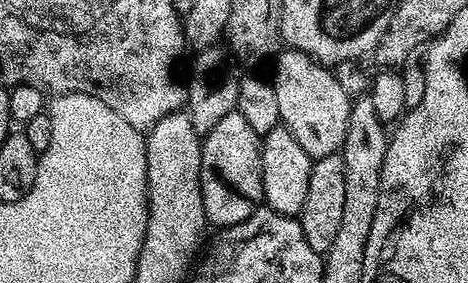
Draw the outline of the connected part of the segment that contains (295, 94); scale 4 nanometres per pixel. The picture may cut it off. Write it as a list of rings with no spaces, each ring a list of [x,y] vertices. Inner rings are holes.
[[[285,47],[283,51],[275,57],[274,65],[276,69],[273,70],[270,76],[270,83],[273,86],[274,92],[278,96],[278,114],[280,115],[280,124],[286,130],[290,130],[290,134],[294,134],[294,138],[298,141],[298,146],[302,146],[302,150],[306,150],[306,154],[312,157],[313,161],[322,159],[323,156],[329,156],[335,152],[340,152],[344,147],[344,139],[346,138],[346,126],[350,126],[350,110],[352,109],[352,100],[342,90],[342,86],[338,86],[335,75],[325,65],[321,64],[319,60],[315,60],[312,56],[308,56],[304,52],[299,52],[297,48]]]

